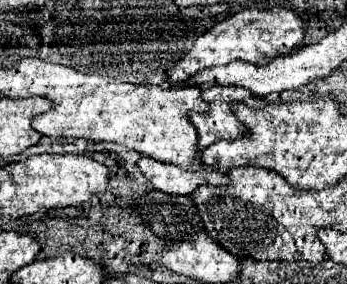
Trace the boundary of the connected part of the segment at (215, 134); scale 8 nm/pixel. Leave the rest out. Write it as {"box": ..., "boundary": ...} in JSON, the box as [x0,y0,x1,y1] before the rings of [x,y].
{"box":[189,85,265,151],"boundary":[[[213,85],[203,91],[203,99],[209,103],[209,113],[189,113],[189,121],[197,129],[197,149],[203,151],[215,139],[235,139],[245,133],[245,127],[239,125],[233,115],[229,101],[243,101],[251,107],[263,107],[265,101],[253,97],[247,89],[241,87],[221,87]]]}

